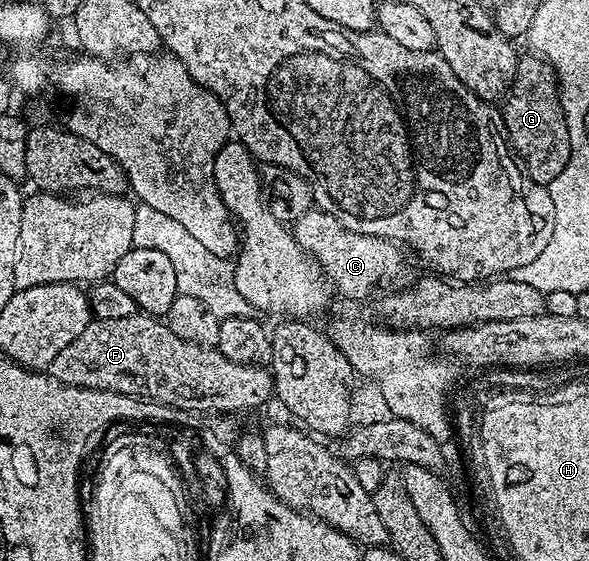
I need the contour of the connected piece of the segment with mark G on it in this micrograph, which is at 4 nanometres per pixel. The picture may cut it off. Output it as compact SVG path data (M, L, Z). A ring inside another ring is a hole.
M538 55L530 56L520 56L501 112L505 136L526 176L536 185L547 187L561 175L561 171L565 171L565 163L569 163L573 131L565 123L553 67Z

